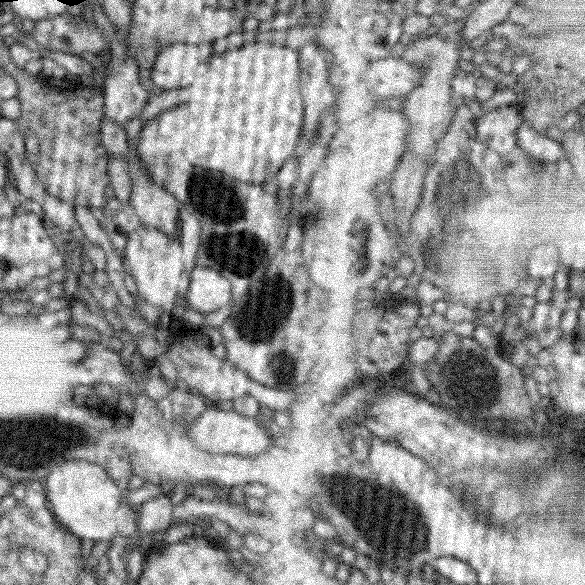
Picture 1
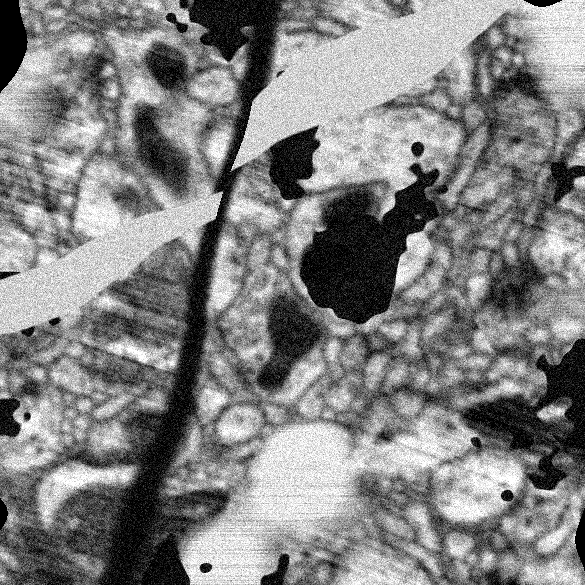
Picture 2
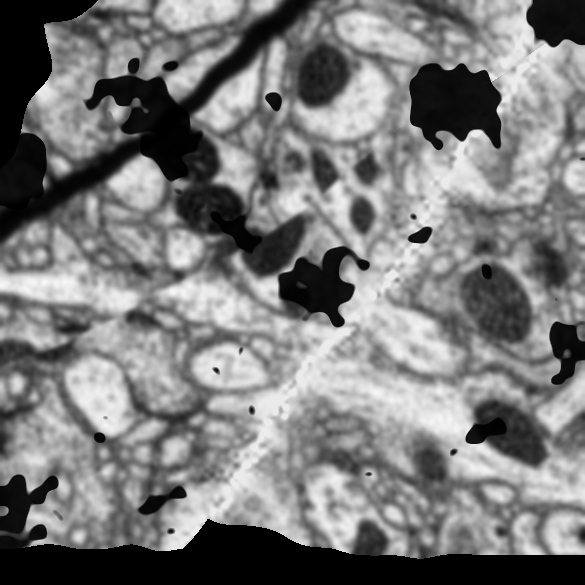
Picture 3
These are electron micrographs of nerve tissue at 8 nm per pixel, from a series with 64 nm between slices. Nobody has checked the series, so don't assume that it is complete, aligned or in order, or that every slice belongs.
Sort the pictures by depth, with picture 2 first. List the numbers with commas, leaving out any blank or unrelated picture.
2, 1, 3

